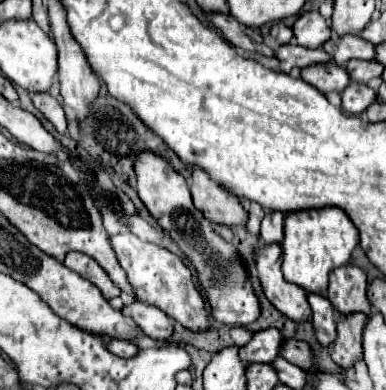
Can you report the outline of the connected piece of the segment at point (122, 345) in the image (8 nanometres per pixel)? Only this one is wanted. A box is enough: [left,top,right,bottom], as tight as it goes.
[106,340,138,358]

